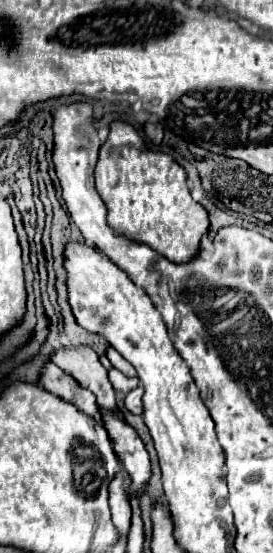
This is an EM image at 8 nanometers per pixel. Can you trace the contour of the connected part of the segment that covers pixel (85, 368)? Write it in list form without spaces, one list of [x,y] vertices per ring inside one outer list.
[[[78,344],[78,346],[64,346],[60,350],[54,350],[52,362],[58,364],[70,376],[74,376],[80,382],[80,386],[94,392],[102,408],[114,410],[118,416],[116,392],[108,380],[106,368],[100,364],[98,354],[90,346]]]

